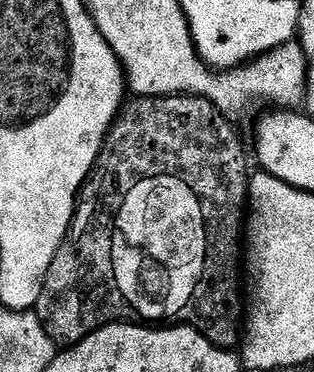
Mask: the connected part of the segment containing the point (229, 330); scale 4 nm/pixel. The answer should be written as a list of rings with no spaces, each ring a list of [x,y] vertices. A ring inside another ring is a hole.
[[[142,96],[133,98],[124,105],[123,111],[113,121],[112,128],[105,136],[105,141],[101,147],[101,153],[97,156],[97,161],[93,167],[93,171],[89,174],[84,188],[79,193],[77,202],[77,211],[73,213],[73,222],[69,226],[69,233],[65,235],[65,240],[59,246],[59,250],[55,254],[55,258],[51,262],[51,270],[47,270],[45,281],[43,282],[43,290],[39,294],[39,302],[35,309],[37,317],[41,320],[43,330],[47,330],[47,334],[58,346],[72,346],[81,340],[86,340],[93,332],[98,332],[100,328],[105,328],[109,324],[118,322],[168,322],[173,326],[188,326],[198,330],[203,330],[205,337],[220,348],[230,350],[236,349],[243,340],[243,221],[247,216],[247,201],[249,199],[249,177],[250,173],[245,172],[245,148],[241,145],[241,140],[237,137],[238,130],[229,120],[223,116],[211,101],[205,100],[203,97],[197,96]]]

